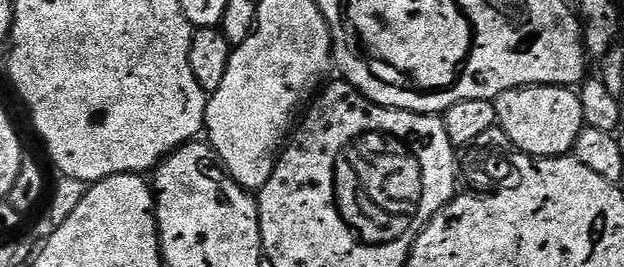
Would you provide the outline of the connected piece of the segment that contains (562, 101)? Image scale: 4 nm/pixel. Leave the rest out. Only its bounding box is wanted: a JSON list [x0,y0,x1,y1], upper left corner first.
[495,87,585,159]

